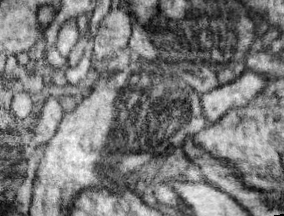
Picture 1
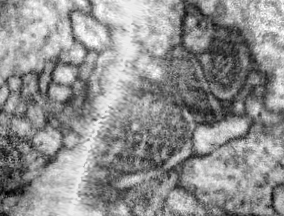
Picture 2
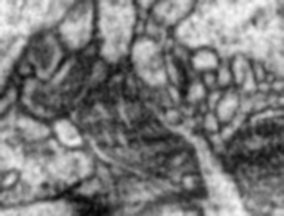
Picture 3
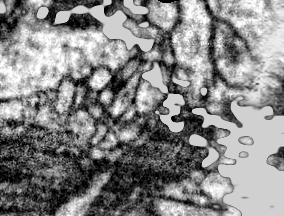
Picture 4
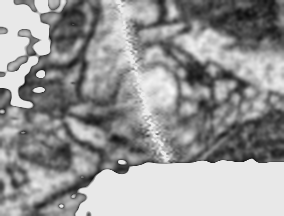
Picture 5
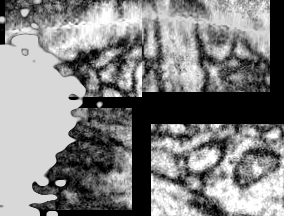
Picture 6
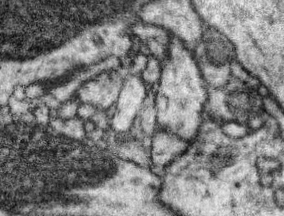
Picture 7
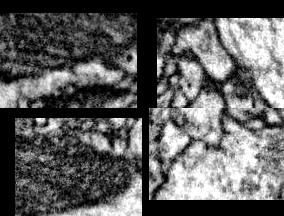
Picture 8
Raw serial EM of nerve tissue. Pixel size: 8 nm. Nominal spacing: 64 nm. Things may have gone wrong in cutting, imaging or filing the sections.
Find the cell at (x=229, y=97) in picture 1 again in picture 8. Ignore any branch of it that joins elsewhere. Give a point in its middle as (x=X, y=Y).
(x=173, y=139)

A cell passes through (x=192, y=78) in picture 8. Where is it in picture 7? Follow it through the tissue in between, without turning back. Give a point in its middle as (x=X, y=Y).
(x=156, y=38)

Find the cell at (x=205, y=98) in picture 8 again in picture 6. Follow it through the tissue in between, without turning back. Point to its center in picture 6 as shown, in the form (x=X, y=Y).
(x=180, y=54)

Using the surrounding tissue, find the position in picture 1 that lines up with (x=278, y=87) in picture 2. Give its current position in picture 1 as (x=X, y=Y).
(x=280, y=45)

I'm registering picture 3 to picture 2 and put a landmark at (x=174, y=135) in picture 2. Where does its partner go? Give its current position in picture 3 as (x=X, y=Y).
(x=89, y=125)

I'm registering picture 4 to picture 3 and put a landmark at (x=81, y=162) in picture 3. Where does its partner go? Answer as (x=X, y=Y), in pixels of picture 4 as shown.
(x=218, y=181)

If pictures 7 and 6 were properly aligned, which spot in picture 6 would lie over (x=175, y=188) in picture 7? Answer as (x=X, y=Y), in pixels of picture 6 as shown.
(x=203, y=201)

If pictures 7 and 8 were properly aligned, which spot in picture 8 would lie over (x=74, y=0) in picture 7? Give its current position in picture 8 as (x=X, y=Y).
(x=81, y=19)

